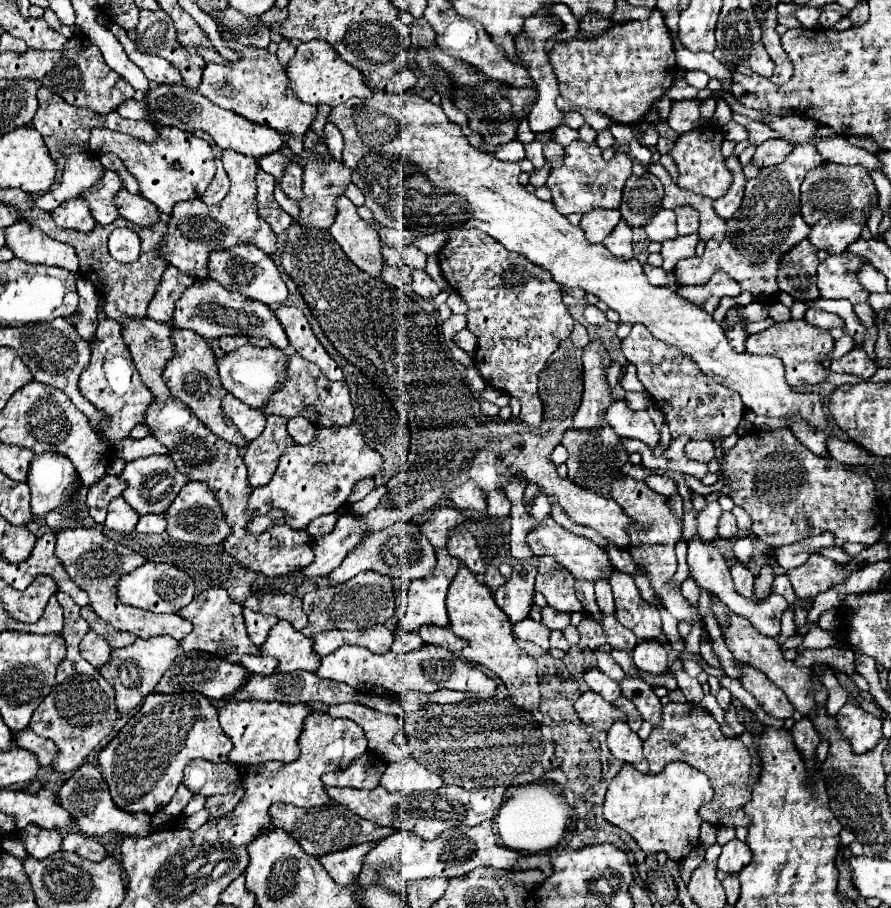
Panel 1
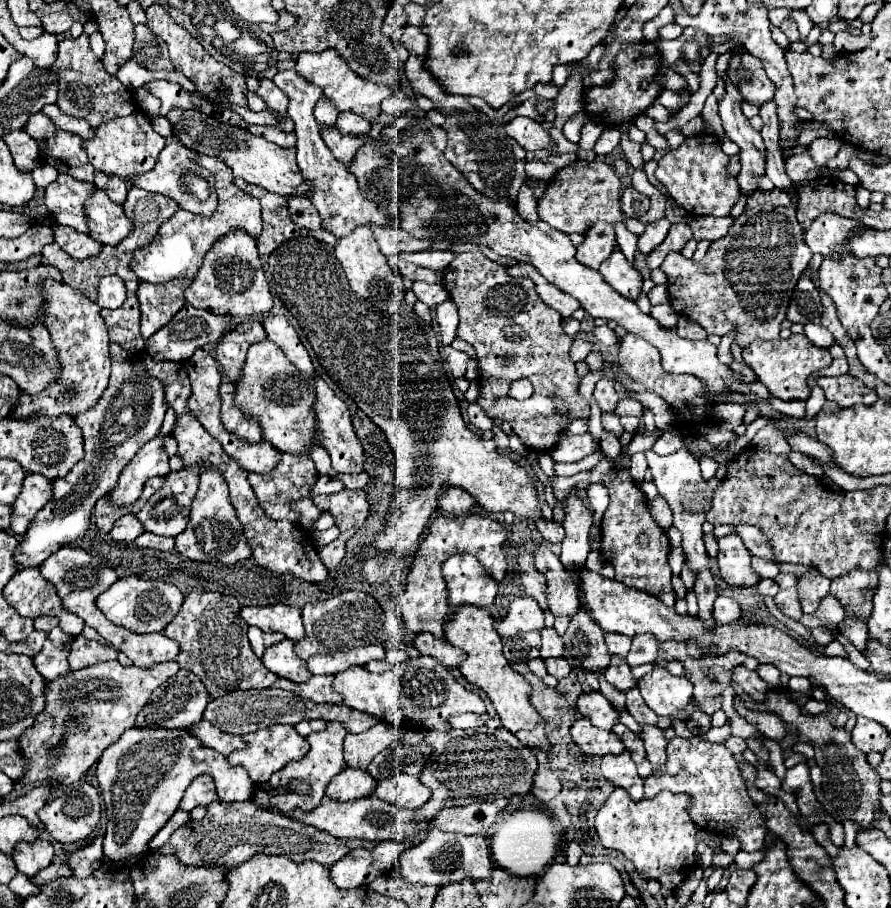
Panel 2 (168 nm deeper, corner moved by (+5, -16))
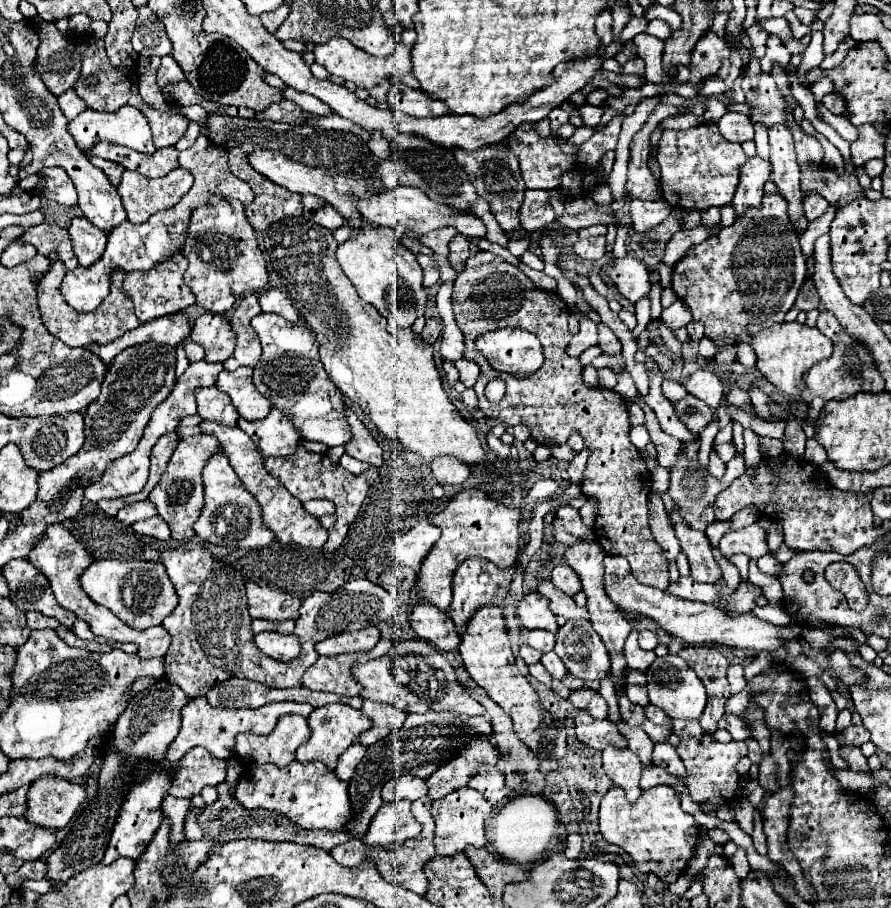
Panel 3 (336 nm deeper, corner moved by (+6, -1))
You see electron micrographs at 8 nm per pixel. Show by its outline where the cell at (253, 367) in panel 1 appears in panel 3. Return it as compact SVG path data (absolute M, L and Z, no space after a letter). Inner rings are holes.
M259 313L251 319L251 327L263 347L263 355L253 369L253 383L263 397L291 419L303 441L319 441L327 447L349 441L349 425L343 417L343 395L333 381L329 381L319 359L315 333L311 333L307 323L301 319L297 325L289 325L273 313Z

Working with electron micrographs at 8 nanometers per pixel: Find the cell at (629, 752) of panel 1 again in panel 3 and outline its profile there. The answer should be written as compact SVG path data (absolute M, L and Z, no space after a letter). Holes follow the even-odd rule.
M607 745L603 749L603 769L607 773L607 777L625 789L627 801L637 801L641 795L641 787L639 787L639 777L643 771L643 765L639 761L639 757L623 747L615 747L615 745Z

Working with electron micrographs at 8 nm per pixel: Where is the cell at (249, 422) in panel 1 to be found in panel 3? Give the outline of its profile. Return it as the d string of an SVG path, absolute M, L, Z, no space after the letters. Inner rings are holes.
M241 367L237 371L221 371L217 387L231 397L233 407L243 419L257 421L269 415L271 405L253 385L251 373L253 373L251 367Z

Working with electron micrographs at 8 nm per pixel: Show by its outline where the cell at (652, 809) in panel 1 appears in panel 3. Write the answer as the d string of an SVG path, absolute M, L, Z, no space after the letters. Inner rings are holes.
M669 785L643 791L635 803L625 799L621 787L611 787L599 807L599 827L603 839L625 849L641 873L655 873L665 883L673 883L683 873L699 841L699 827L693 815L681 809L679 797Z

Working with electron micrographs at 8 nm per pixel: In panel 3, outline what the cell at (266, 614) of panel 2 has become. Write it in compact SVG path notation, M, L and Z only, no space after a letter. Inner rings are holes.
M247 581L245 587L247 587L247 603L251 617L269 621L299 619L301 599L297 595L269 587L259 587L253 581Z

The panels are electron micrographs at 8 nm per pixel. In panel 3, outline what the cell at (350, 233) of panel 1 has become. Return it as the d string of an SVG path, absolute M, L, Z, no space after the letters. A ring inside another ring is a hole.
M371 225L353 229L353 237L337 247L337 261L363 301L371 303L383 317L387 305L391 329L413 325L415 317L425 311L427 293L421 285L421 267L415 255L403 247L401 237L393 229Z

